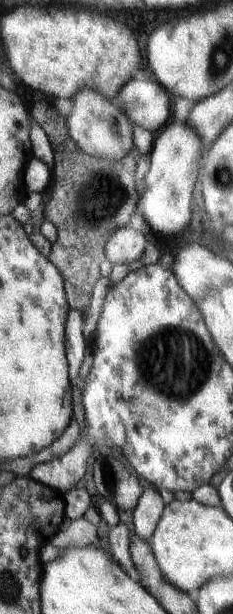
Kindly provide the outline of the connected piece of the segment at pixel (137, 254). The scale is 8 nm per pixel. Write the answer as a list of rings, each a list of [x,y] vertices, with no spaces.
[[[125,227],[116,231],[106,242],[106,257],[112,267],[118,264],[134,263],[144,257],[147,236],[135,228]]]

